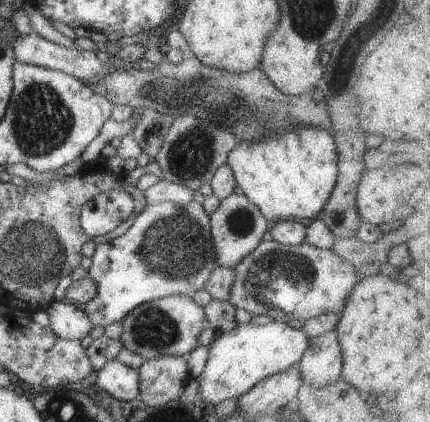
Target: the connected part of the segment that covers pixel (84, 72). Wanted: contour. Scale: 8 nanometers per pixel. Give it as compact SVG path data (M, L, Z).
M36 33L27 35L19 34L16 40L14 40L13 50L16 61L18 62L58 70L59 72L70 74L74 78L78 78L82 83L90 84L90 86L98 84L100 78L104 78L104 74L110 74L110 72L114 72L114 70L120 69L123 66L123 63L117 61L114 57L112 57L111 64L102 64L98 60L95 51L90 52L75 48L65 48L40 37Z

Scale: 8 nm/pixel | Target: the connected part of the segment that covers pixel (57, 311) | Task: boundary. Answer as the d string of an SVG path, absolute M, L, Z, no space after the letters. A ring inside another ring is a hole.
M55 299L46 312L50 318L50 330L64 340L82 341L94 327L84 309L76 303Z

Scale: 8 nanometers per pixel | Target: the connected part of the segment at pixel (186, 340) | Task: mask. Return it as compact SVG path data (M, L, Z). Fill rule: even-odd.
M169 295L134 308L123 320L121 344L130 352L140 354L145 361L164 356L187 356L198 348L200 334L208 329L204 308L186 295Z

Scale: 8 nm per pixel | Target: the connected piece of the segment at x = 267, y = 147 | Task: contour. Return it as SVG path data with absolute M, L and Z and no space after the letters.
M303 126L266 142L240 143L228 154L226 163L232 168L238 188L273 225L288 219L305 223L316 219L336 186L340 159L328 130Z

